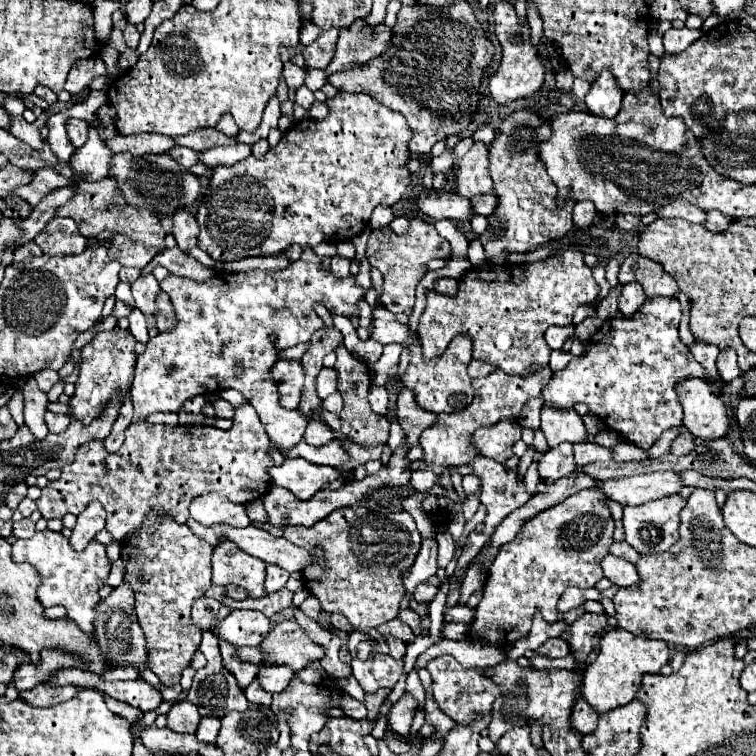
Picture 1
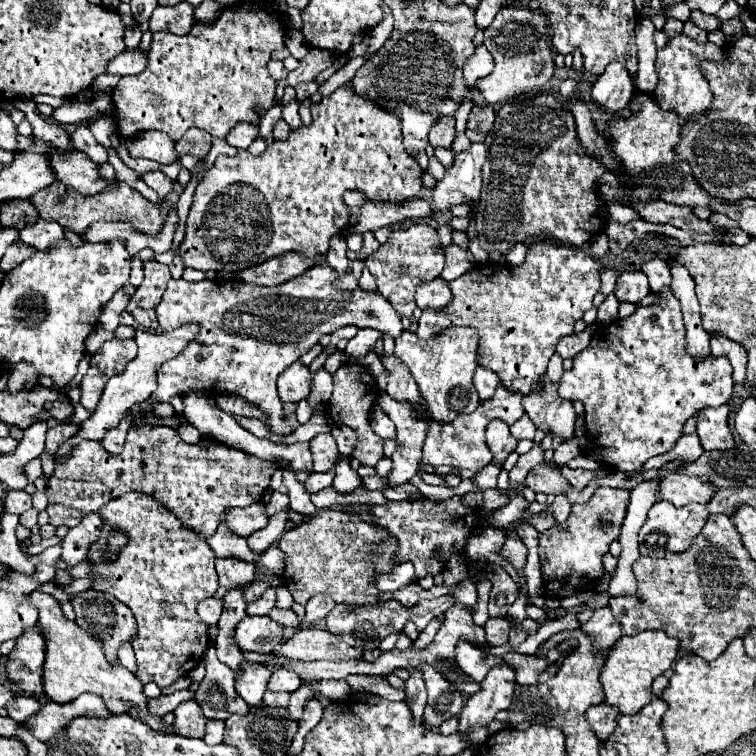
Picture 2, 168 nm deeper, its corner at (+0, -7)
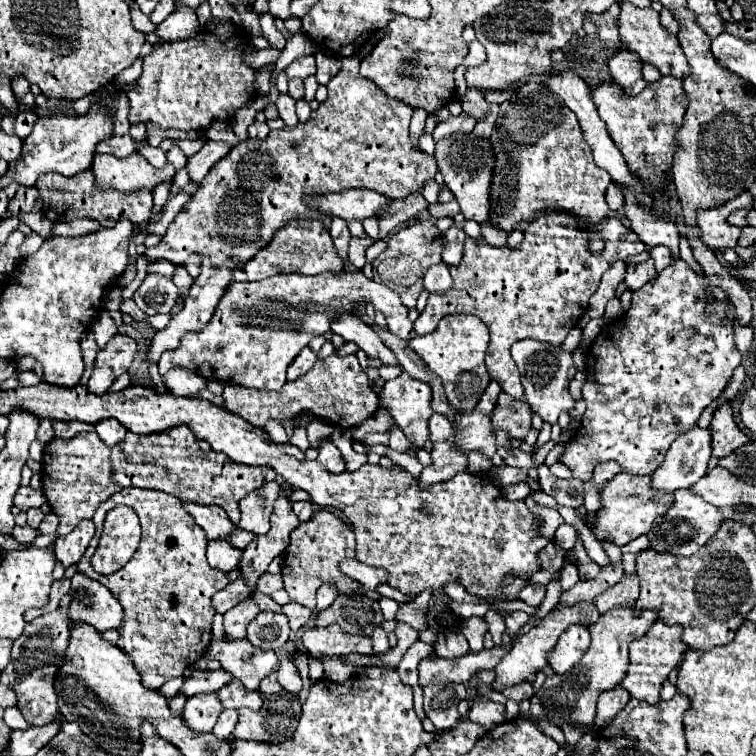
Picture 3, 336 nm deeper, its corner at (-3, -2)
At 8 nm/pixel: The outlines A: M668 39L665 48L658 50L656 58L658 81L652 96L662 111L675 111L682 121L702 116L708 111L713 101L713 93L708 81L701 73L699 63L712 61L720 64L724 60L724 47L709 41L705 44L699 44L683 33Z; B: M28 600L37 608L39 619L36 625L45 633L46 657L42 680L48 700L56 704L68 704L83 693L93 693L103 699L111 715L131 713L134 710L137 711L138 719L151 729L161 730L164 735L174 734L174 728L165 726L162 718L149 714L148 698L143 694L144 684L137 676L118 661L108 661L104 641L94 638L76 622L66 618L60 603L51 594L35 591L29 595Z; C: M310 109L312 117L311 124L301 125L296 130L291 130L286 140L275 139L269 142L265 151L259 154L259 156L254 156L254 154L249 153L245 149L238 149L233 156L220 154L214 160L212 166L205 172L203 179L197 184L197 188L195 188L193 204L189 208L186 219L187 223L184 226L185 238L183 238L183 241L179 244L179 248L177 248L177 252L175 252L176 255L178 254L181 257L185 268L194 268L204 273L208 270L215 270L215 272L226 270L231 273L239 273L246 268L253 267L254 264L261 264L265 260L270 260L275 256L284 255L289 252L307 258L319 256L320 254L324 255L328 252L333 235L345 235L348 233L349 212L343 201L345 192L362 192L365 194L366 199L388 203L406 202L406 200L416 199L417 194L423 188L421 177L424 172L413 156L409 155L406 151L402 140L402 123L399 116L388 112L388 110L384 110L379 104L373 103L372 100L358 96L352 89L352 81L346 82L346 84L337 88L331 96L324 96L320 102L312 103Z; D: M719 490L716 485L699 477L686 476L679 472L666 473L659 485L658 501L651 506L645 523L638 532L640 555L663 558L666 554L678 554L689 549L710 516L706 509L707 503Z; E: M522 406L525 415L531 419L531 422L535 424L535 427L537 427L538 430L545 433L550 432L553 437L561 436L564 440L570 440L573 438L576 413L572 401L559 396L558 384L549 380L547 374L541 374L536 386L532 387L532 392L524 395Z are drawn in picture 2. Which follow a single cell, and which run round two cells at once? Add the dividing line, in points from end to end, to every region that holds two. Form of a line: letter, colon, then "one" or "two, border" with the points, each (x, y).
A: one
B: one
C: one
D: two, border (658, 501), (665, 499), (678, 506), (693, 502), (705, 505)
E: one

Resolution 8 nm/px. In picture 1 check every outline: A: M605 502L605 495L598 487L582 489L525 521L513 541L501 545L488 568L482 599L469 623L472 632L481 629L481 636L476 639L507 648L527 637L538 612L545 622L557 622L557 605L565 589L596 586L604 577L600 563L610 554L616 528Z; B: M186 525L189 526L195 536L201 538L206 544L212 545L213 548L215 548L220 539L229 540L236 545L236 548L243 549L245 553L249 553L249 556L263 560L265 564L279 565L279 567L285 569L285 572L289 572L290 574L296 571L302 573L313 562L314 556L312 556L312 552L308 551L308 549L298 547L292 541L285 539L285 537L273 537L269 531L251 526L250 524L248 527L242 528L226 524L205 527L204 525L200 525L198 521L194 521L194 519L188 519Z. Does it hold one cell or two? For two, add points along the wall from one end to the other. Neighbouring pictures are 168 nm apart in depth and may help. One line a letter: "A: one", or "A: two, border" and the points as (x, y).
A: one
B: one

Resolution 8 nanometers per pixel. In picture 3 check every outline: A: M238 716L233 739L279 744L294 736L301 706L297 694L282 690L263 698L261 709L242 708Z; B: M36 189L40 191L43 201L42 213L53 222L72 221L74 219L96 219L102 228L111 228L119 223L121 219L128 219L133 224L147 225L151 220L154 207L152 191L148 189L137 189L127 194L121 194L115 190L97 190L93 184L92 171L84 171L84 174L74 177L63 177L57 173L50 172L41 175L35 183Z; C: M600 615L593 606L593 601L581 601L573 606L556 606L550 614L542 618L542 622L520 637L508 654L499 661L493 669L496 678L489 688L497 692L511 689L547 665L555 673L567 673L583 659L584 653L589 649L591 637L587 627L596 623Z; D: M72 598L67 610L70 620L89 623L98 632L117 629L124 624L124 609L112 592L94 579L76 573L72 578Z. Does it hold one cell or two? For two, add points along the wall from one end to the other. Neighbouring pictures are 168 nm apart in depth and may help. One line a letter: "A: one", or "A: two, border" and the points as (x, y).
A: one
B: one
C: two, border (586, 628), (583, 625), (569, 626), (556, 639), (547, 655), (549, 664)
D: one

